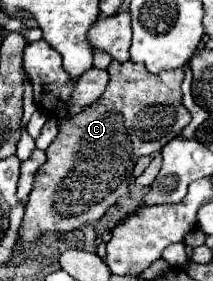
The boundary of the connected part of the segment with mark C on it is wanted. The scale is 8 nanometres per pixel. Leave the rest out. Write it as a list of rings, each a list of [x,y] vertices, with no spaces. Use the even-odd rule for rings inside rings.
[[[113,60],[107,70],[111,80],[103,96],[95,104],[83,108],[79,114],[71,116],[65,124],[59,124],[57,138],[45,150],[47,162],[35,174],[35,184],[25,202],[25,214],[17,232],[17,244],[23,246],[25,242],[33,242],[45,232],[71,232],[87,222],[99,220],[107,208],[117,202],[117,198],[129,192],[135,162],[141,156],[159,154],[161,146],[179,136],[181,130],[191,122],[189,110],[185,110],[181,104],[181,68],[151,74],[141,62]]]

